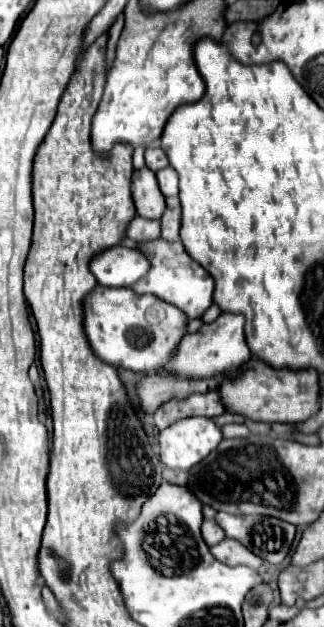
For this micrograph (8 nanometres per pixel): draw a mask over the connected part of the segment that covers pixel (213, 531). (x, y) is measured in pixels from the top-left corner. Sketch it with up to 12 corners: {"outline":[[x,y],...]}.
{"outline":[[203,520],[201,532],[207,546],[215,546],[225,532],[215,520]]}

